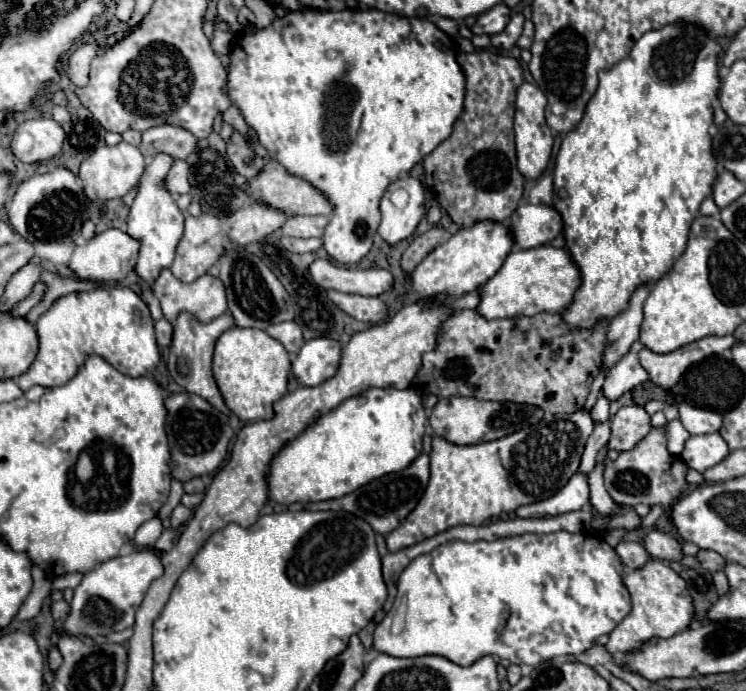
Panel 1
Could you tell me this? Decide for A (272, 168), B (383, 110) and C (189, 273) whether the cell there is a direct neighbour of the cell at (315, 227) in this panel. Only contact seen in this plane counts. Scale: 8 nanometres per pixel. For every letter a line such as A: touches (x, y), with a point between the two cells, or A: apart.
A: touches (311, 215)
B: touches (326, 226)
C: touches (283, 225)

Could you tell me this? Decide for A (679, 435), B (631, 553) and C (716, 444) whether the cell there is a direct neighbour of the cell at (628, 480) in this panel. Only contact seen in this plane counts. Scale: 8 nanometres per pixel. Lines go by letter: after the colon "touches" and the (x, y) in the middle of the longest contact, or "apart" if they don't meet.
A: touches (666, 444)
B: apart
C: touches (684, 462)

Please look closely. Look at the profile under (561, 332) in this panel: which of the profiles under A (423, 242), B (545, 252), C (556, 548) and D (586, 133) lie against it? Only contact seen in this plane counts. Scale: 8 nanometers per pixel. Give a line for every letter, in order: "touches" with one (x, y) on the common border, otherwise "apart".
A: apart
B: touches (516, 316)
C: apart
D: touches (581, 327)

